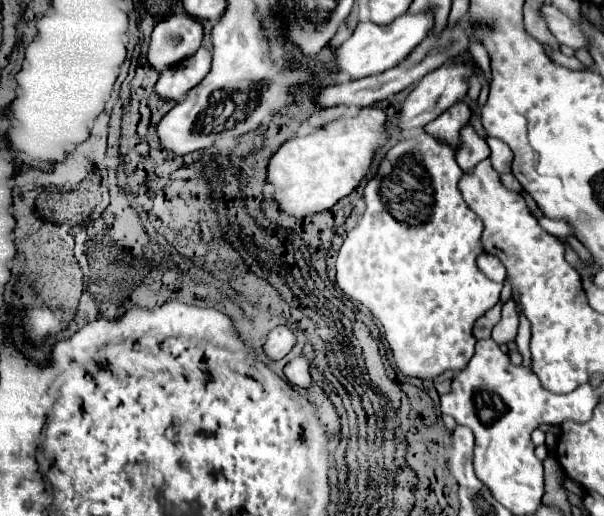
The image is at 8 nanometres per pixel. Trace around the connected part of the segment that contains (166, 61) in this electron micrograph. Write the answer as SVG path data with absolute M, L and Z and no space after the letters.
M169 16L159 22L151 34L149 64L163 72L187 56L193 56L203 40L203 24L193 16Z

